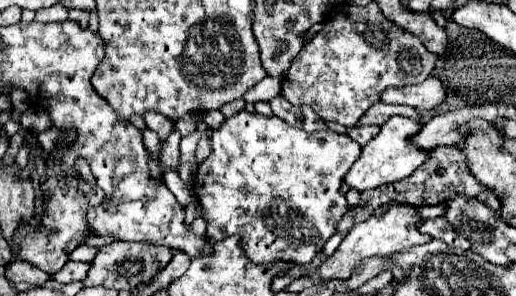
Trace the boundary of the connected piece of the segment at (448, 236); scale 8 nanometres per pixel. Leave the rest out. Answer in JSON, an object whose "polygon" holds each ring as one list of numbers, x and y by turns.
{"polygon":[[443,216,433,218,433,220,423,220,421,226,419,226,419,232,431,234,433,238,441,238,441,240,447,242,447,246,451,246,451,248,469,250,469,242,465,242,465,238,461,240,461,238,455,234,453,226,451,226]]}

